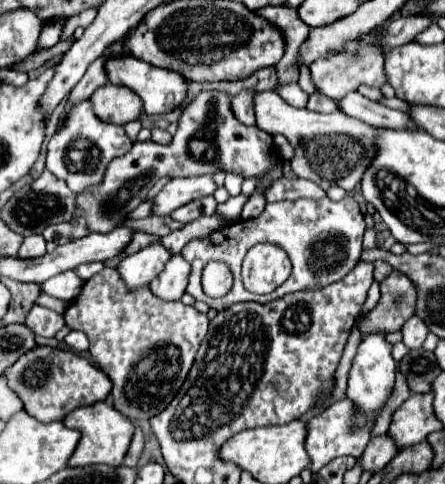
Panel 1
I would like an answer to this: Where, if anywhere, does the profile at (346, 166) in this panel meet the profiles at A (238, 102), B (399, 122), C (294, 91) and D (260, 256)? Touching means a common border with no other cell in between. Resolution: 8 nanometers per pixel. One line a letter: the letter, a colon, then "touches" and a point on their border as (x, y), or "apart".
A: touches (254, 108)
B: touches (359, 119)
C: touches (287, 102)
D: apart

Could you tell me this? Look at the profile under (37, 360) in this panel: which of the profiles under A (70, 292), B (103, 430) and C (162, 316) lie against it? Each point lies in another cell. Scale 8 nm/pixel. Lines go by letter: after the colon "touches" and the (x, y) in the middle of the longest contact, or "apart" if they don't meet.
A: apart
B: touches (84, 405)
C: touches (104, 374)

